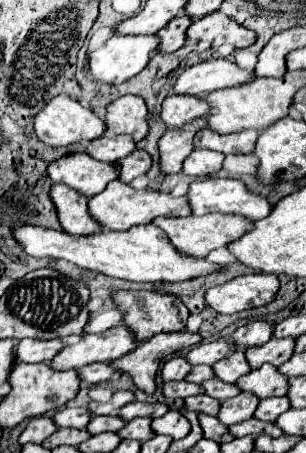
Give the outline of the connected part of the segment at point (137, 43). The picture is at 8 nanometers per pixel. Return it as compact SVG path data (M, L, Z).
M114 34L102 48L90 52L90 74L98 82L120 84L136 76L150 62L150 54L158 50L160 38Z

